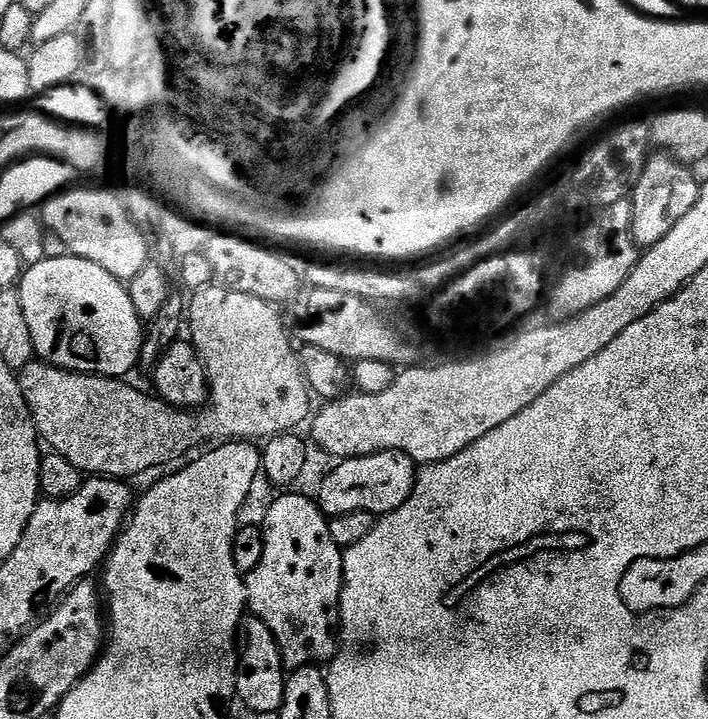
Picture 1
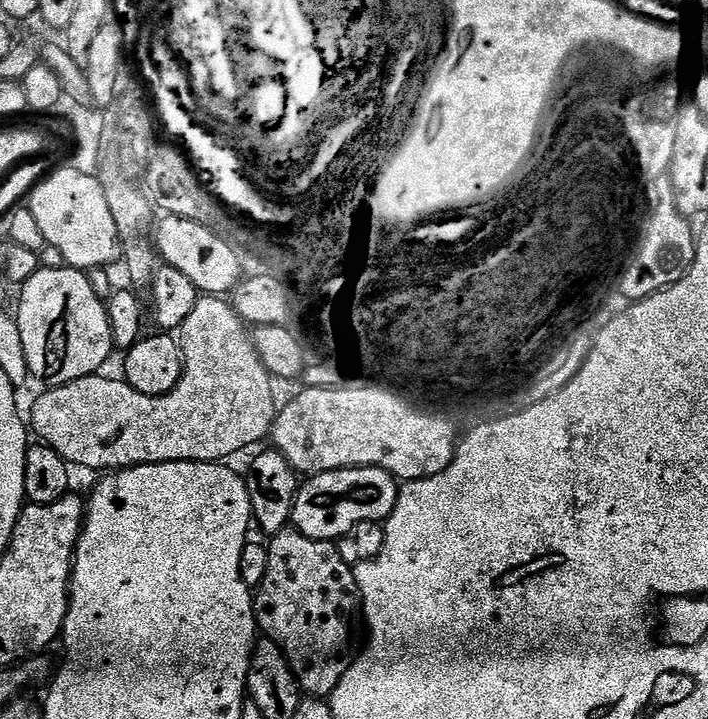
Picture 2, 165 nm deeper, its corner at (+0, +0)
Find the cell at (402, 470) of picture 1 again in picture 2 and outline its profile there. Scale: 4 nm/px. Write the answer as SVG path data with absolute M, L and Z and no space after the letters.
M339 468L329 472L317 472L301 483L294 502L291 523L295 531L302 533L306 538L335 542L342 534L346 534L346 530L354 530L358 522L387 520L398 502L399 493L400 484L396 477L381 468Z

